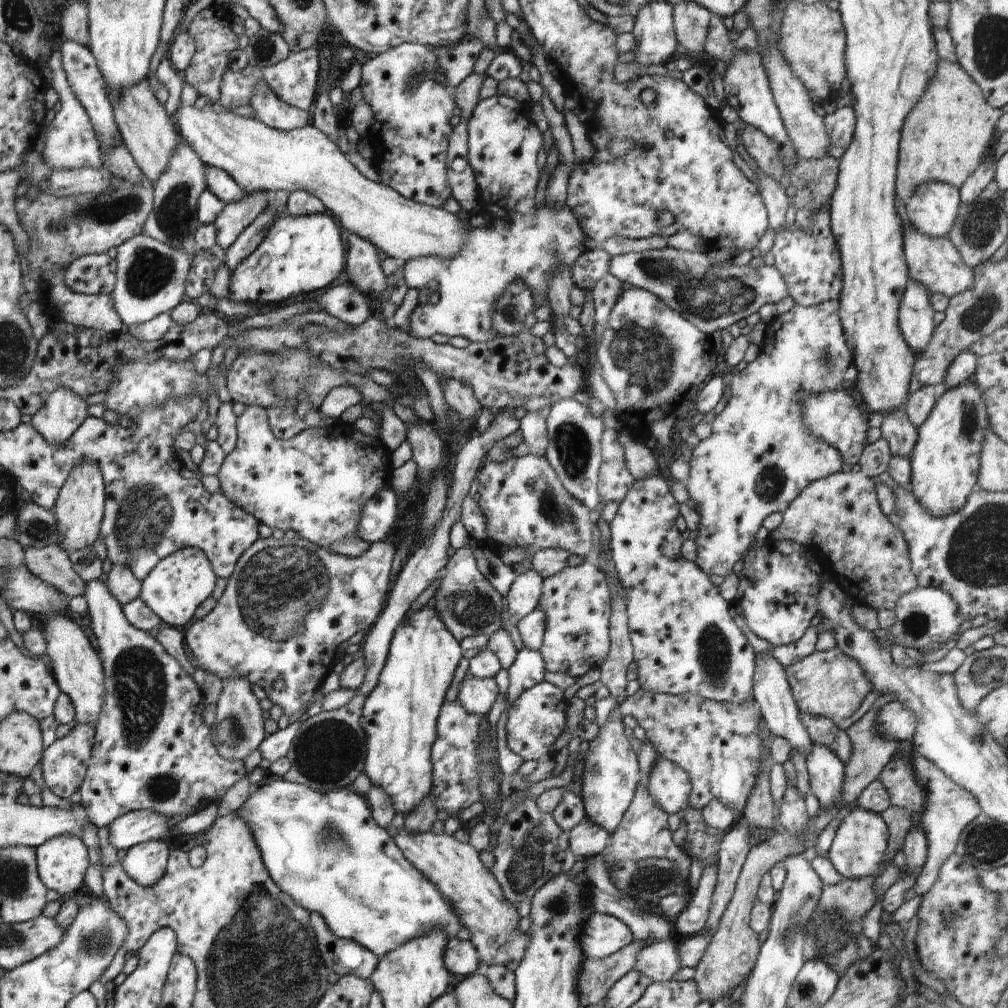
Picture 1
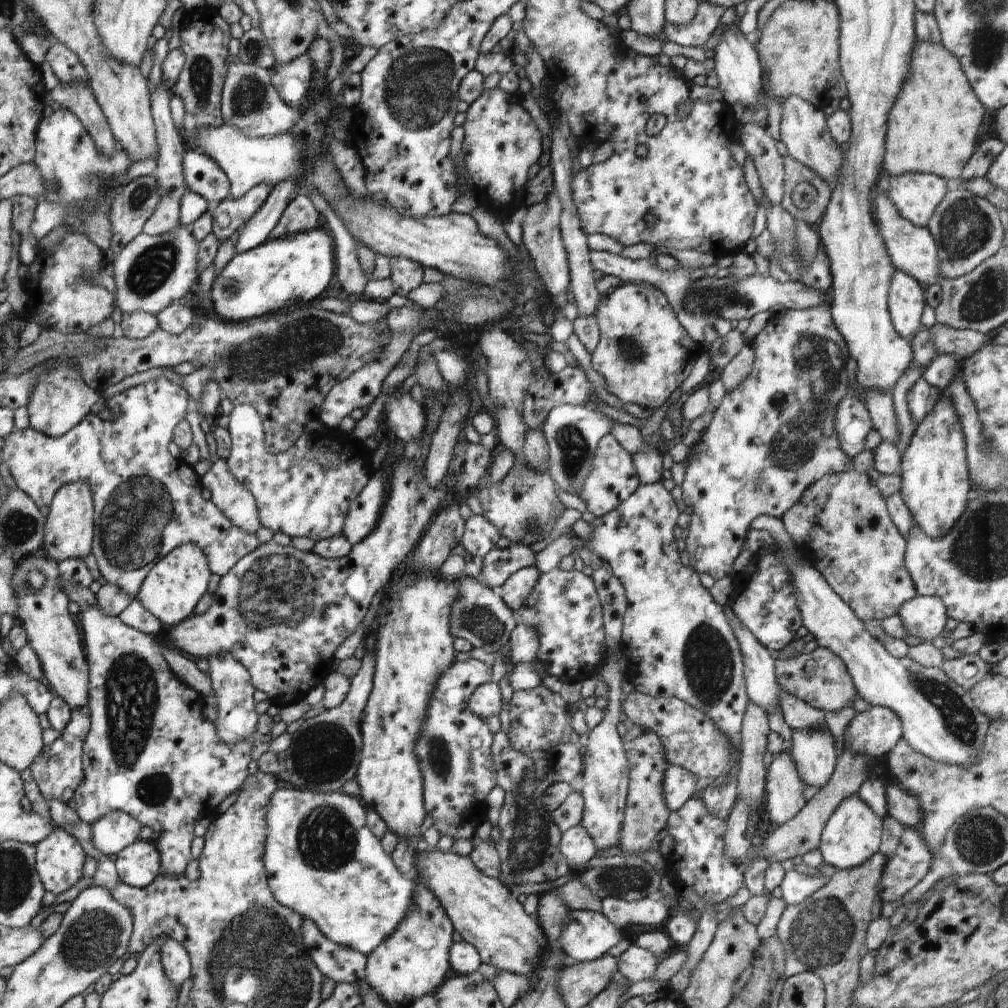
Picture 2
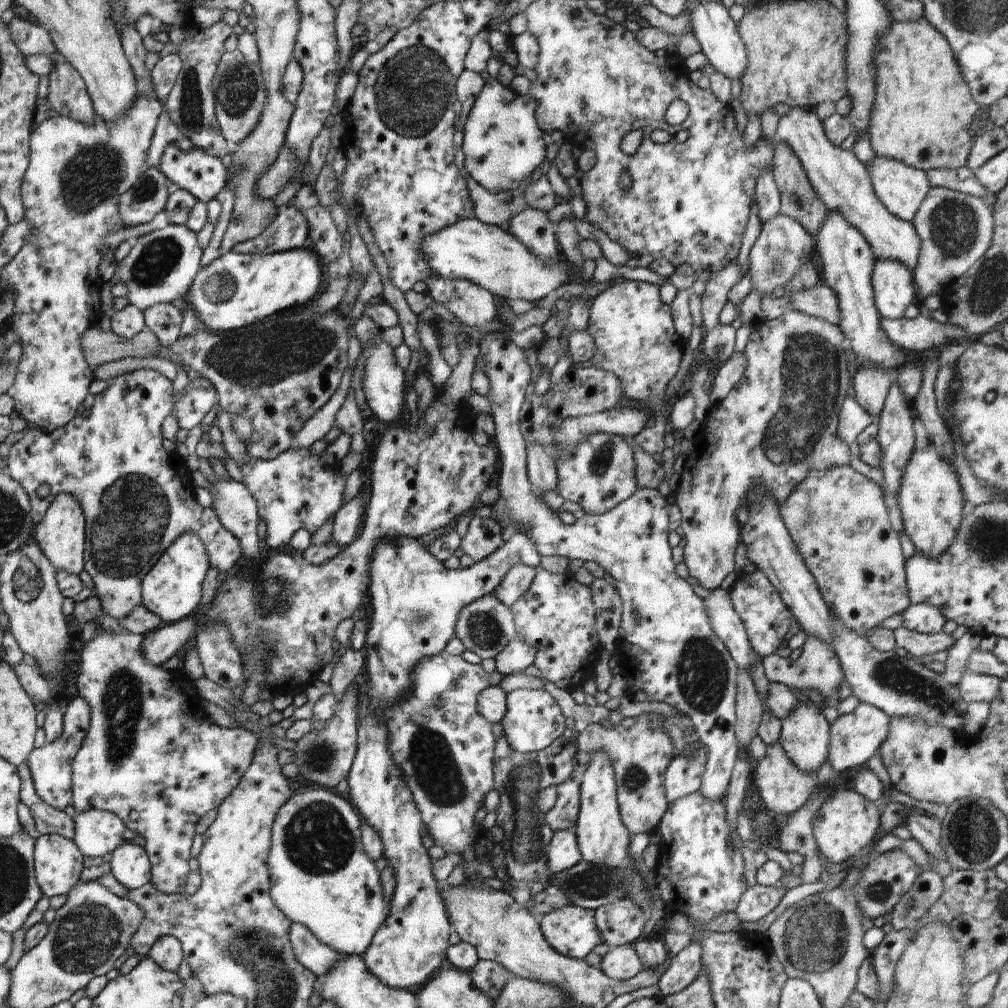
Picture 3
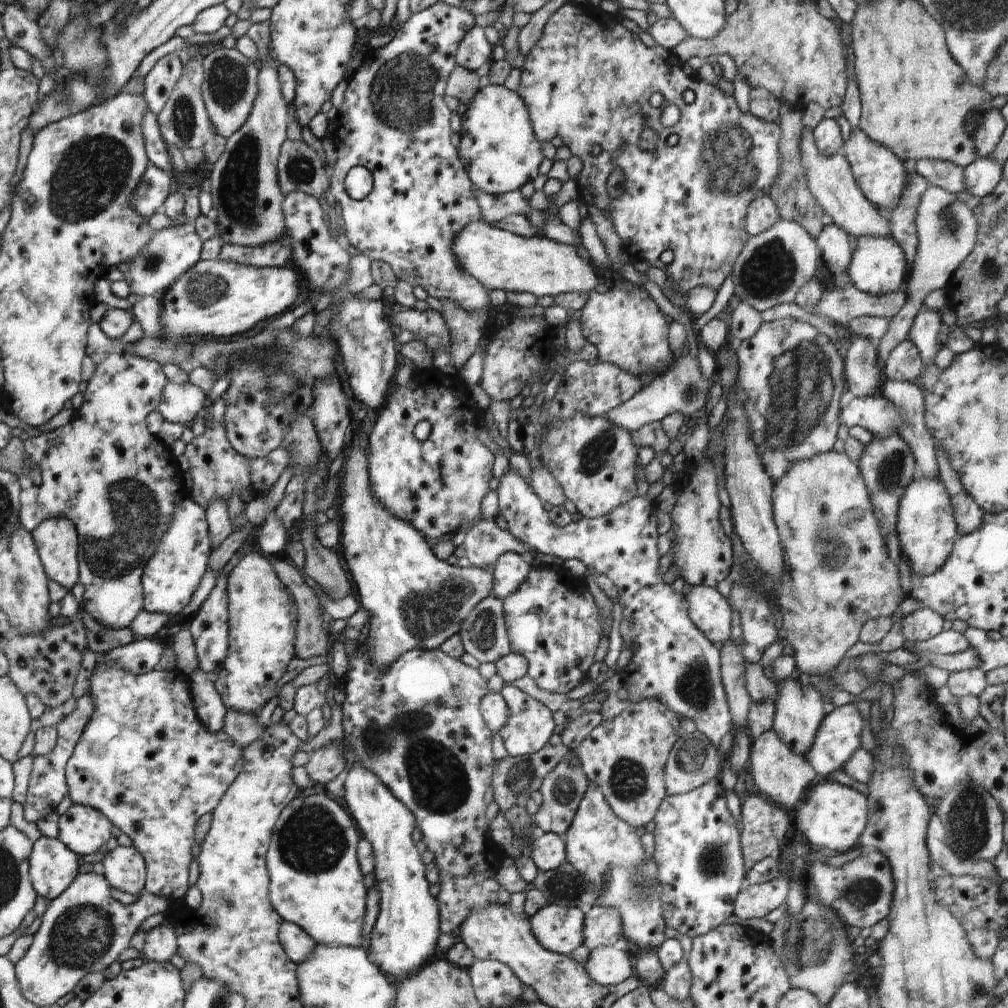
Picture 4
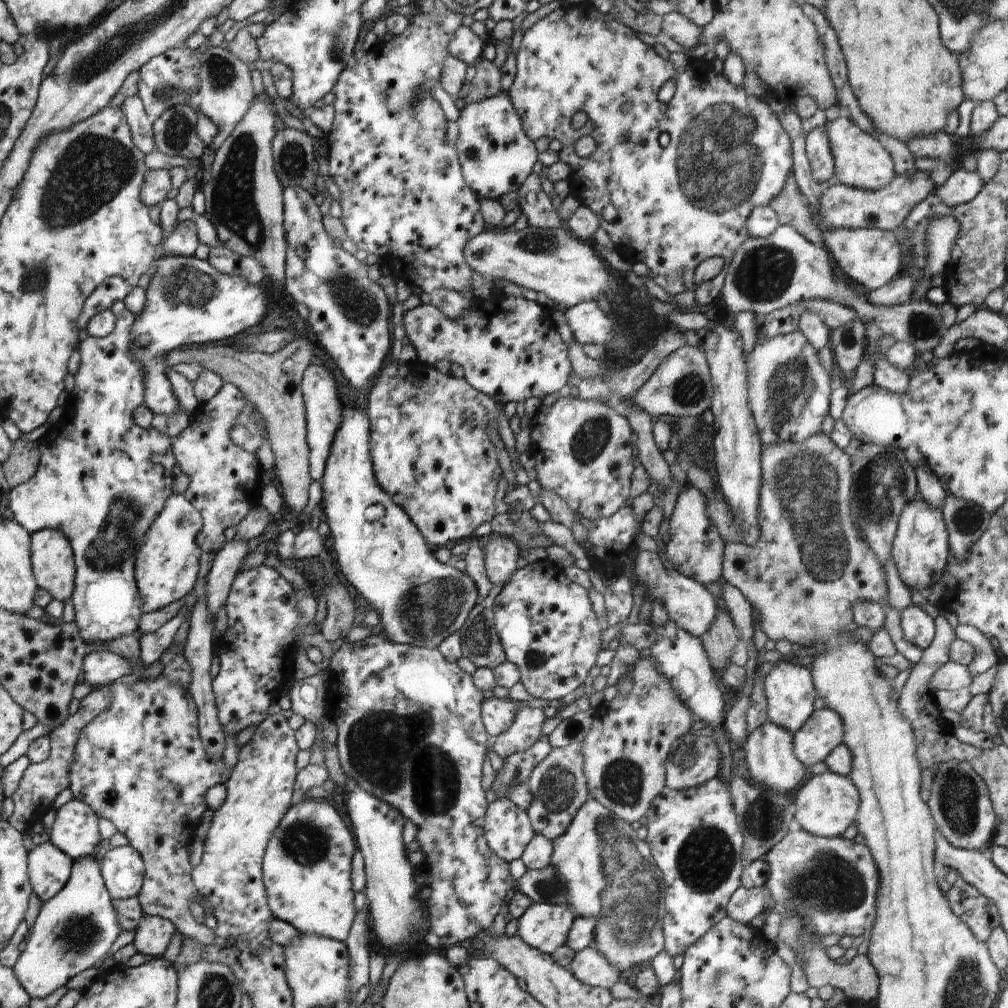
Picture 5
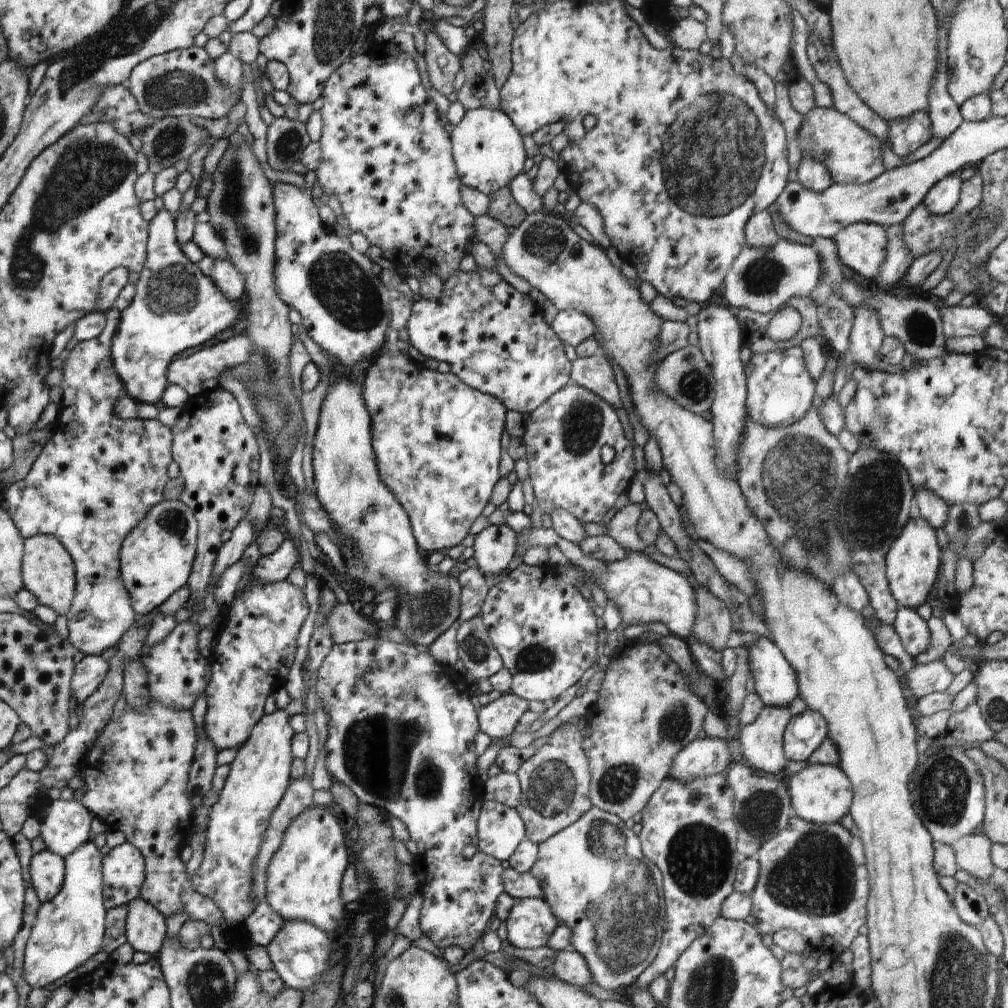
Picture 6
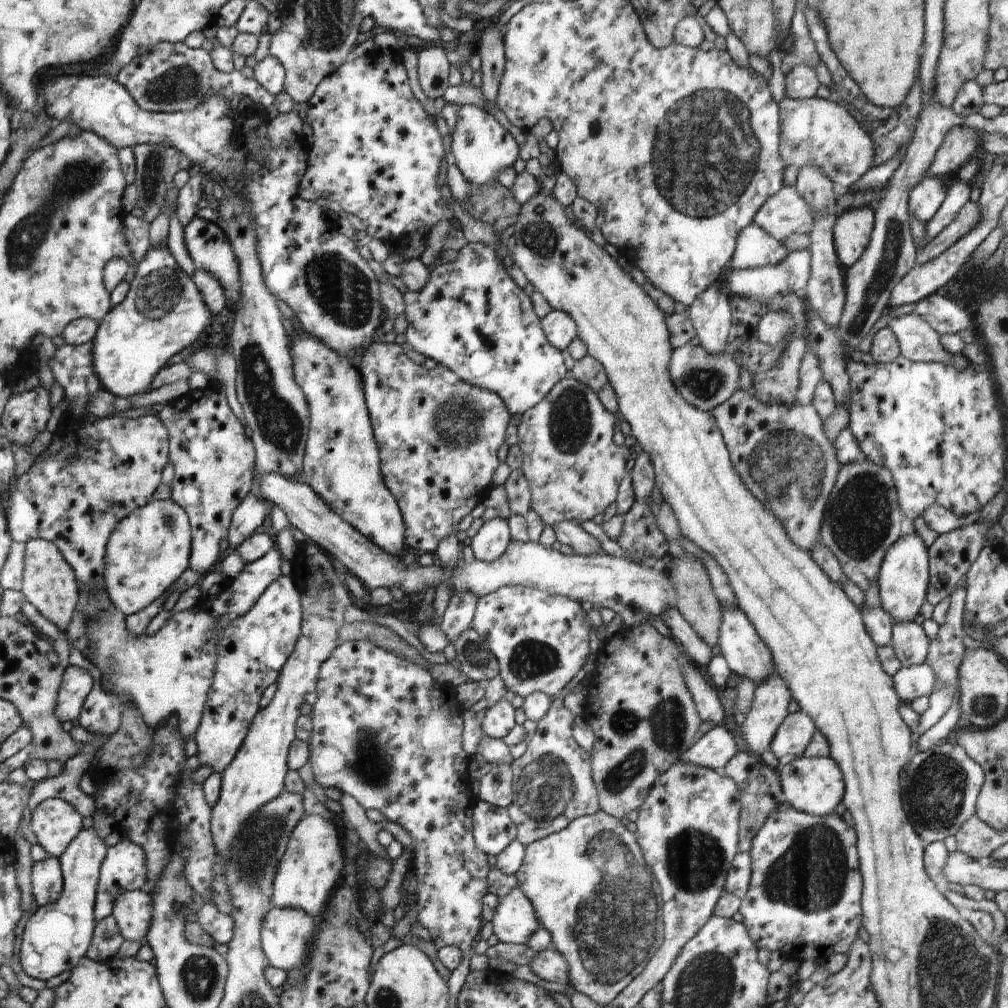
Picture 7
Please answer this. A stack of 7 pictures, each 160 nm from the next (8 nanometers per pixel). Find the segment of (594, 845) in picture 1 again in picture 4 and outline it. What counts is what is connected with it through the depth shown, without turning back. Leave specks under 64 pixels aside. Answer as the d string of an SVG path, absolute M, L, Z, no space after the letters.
M556 833L538 834L531 846L531 856L539 871L558 868L566 858L565 841Z

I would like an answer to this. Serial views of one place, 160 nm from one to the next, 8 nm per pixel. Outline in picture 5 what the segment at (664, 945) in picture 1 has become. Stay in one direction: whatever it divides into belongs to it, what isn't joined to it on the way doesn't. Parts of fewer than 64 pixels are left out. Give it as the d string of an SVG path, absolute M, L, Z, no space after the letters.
M592 944L575 952L568 970L581 983L603 989L610 989L619 981L620 976L620 973L608 964L606 958Z

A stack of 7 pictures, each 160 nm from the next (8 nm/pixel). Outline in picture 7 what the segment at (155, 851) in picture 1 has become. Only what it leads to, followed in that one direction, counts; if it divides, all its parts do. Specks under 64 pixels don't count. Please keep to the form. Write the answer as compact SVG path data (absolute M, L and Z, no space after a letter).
M127 840L111 846L97 888L97 922L113 914L122 895L141 890L147 883L148 858L145 850Z

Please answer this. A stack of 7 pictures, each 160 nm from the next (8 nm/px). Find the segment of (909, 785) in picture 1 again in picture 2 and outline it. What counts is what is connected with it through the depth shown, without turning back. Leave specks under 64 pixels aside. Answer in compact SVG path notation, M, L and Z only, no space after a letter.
M898 784L885 788L888 815L906 827L919 828L923 816L919 801Z

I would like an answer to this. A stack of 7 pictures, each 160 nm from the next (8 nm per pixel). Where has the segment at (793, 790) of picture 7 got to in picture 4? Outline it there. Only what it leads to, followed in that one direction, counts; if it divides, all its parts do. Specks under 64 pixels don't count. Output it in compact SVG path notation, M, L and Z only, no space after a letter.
M826 778L818 780L810 788L807 797L801 802L796 822L801 830L800 837L806 839L808 844L844 853L856 846L867 821L867 812L866 796L837 781L828 782Z

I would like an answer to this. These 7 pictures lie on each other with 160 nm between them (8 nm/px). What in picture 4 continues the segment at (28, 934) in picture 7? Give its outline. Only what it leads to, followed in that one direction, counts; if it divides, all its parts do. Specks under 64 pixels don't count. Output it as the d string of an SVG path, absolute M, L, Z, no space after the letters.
M94 871L77 875L72 886L62 895L51 900L42 916L42 923L33 935L30 948L24 958L16 964L17 979L20 981L21 992L26 1000L39 1007L52 1006L59 998L74 990L74 987L88 972L103 971L108 968L118 955L129 945L130 939L138 930L145 918L158 912L166 912L168 903L166 897L154 896L142 892L139 899L131 905L124 906L112 898L108 878Z

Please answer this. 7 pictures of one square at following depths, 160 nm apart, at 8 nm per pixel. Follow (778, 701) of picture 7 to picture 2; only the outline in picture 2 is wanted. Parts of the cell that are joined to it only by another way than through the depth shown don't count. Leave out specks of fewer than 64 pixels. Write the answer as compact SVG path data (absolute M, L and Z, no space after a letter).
M783 750L767 768L765 800L769 817L776 826L788 822L805 805L802 790L807 784L798 774L793 758Z

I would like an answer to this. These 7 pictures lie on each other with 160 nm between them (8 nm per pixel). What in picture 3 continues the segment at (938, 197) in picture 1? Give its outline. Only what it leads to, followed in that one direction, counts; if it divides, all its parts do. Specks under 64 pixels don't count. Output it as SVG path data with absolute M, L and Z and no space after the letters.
M876 155L866 166L870 180L878 200L894 215L905 221L914 218L919 204L932 188L928 177L922 169L914 168L896 159Z

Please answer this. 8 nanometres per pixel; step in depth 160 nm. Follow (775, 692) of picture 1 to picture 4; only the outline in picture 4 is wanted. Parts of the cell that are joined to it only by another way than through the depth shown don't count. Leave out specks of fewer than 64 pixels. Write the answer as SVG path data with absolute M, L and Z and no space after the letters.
M694 585L685 595L690 620L718 647L731 640L732 610L726 597L712 587Z

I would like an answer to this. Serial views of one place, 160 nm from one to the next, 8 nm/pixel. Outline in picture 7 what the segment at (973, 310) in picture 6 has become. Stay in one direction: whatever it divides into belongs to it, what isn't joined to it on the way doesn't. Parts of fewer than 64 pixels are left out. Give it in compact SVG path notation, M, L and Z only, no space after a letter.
M937 293L918 302L913 312L916 312L922 320L926 320L941 336L956 335L960 330L966 330L975 322L970 312Z

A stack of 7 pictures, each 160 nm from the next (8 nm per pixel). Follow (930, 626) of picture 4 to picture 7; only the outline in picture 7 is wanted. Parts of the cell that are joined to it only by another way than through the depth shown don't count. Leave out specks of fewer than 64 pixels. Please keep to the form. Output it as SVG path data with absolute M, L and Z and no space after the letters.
M914 621L894 622L892 633L891 646L902 667L925 663L930 641L921 625Z

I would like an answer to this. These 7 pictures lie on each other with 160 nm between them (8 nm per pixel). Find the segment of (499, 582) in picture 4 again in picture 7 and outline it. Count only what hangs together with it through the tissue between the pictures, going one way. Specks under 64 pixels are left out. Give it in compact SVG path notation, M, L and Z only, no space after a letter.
M501 517L484 521L470 544L476 560L492 563L508 550L511 533L507 520Z

